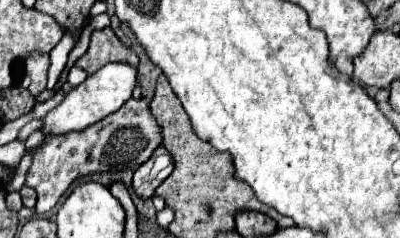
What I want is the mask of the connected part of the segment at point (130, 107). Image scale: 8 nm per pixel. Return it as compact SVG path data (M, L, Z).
M140 98L126 102L122 110L116 114L108 114L102 122L96 122L94 126L64 134L64 136L48 136L40 148L34 150L32 164L26 174L26 184L32 186L38 192L36 212L48 212L56 206L60 196L70 188L70 184L88 174L100 174L110 170L136 170L140 164L148 160L150 154L162 144L162 130L156 122L156 118L150 114L150 104Z

